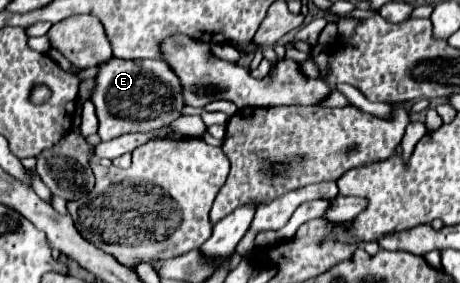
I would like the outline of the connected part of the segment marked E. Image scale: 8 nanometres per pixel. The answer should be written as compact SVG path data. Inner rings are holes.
M112 57L98 67L96 87L92 93L92 103L100 121L98 135L102 137L102 141L108 141L122 133L150 131L170 125L174 119L180 117L180 111L184 107L180 93L180 81L164 61L124 61Z

